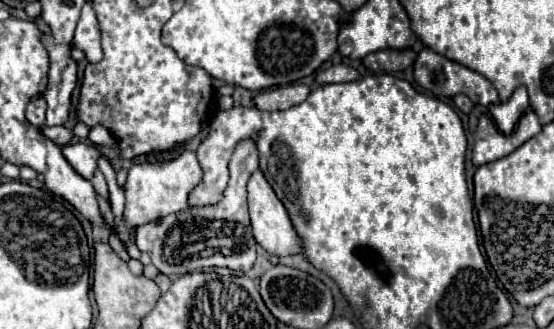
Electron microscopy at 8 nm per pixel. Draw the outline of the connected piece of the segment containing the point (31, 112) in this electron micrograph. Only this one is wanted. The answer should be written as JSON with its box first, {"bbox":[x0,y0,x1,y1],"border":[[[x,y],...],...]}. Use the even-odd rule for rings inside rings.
{"bbox":[27,96,47,128],"border":[[[43,96],[33,98],[33,100],[27,104],[27,120],[29,120],[33,126],[41,128],[41,126],[45,124],[45,110],[47,110],[45,98],[43,98]]]}

